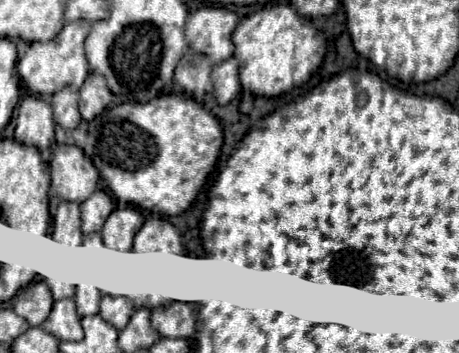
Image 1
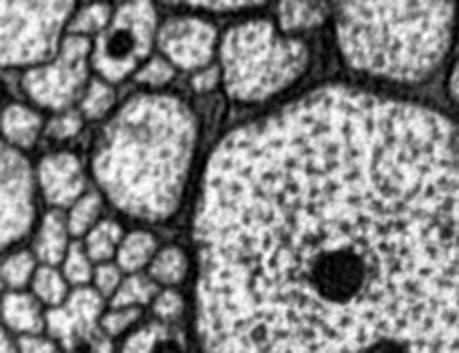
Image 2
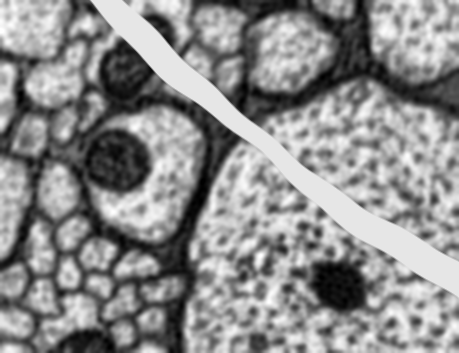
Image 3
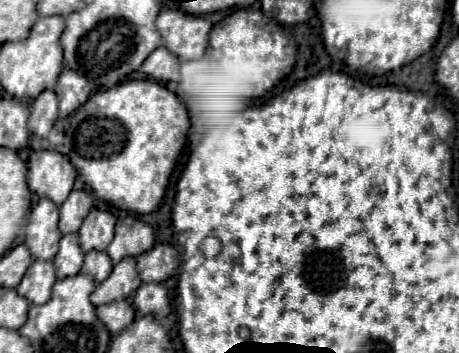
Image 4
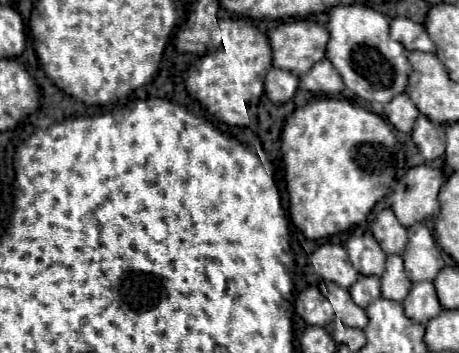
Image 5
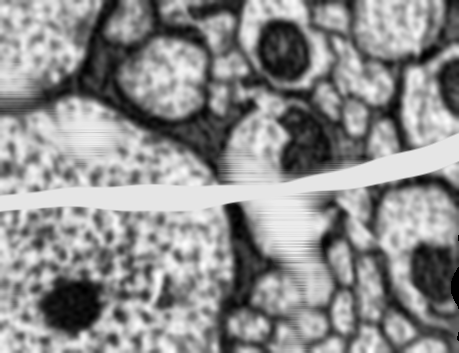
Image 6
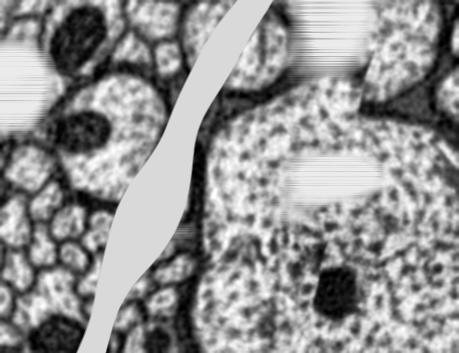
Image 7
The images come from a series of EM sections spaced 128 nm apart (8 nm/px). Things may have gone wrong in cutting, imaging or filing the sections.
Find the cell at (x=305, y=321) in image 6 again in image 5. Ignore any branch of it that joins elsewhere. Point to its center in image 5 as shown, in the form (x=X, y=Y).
(x=368, y=288)

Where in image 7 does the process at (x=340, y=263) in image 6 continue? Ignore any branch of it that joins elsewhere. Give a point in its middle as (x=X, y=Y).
(x=42, y=205)

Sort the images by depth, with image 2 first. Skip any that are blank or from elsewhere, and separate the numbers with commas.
2, 5, 7, 4, 3, 1, 6

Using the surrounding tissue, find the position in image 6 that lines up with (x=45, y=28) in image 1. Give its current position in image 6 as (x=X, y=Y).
(x=373, y=44)

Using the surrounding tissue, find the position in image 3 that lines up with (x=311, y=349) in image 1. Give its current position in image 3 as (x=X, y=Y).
(x=301, y=330)

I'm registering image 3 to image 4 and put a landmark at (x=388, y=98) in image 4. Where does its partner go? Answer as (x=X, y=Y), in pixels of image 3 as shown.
(x=420, y=111)

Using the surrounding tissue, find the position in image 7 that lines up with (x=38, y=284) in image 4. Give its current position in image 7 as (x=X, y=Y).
(x=21, y=276)

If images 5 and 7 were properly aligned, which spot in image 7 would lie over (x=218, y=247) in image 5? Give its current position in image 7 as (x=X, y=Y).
(x=262, y=207)

